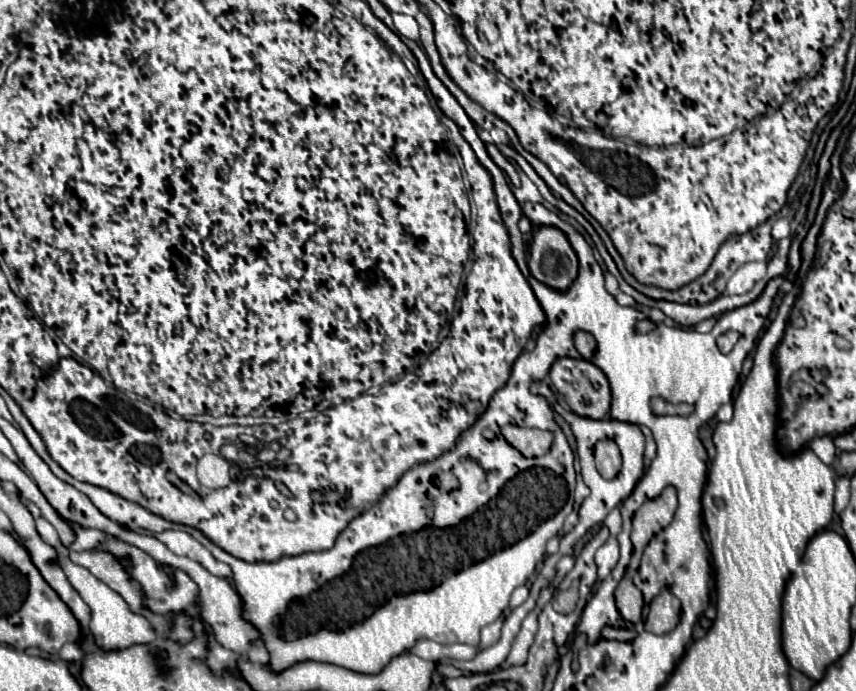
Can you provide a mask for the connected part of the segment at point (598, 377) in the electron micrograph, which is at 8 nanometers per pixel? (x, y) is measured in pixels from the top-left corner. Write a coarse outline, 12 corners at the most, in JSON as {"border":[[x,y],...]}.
{"border":[[557,359],[552,385],[582,417],[610,411],[606,375],[586,359]]}

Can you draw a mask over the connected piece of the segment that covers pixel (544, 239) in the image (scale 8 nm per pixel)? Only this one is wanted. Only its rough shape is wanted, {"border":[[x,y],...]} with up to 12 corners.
{"border":[[538,227],[530,273],[566,291],[578,257],[556,227]]}

